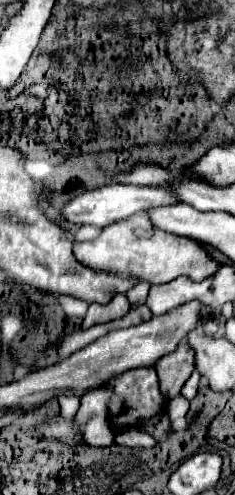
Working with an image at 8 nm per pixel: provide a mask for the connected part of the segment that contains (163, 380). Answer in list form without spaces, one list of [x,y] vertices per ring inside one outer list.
[[[181,342],[177,350],[163,356],[155,364],[155,370],[159,376],[163,396],[171,400],[181,392],[183,384],[189,380],[191,372],[195,370],[195,350],[187,342]]]

